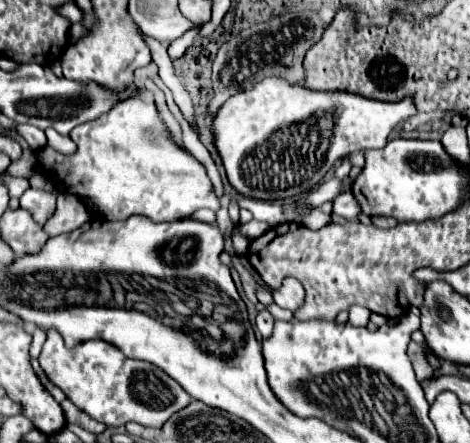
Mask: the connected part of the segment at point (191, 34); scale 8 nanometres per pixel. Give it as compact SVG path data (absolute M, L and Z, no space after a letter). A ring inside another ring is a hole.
M192 27L192 29L188 29L182 37L174 39L174 41L170 43L170 47L168 47L168 55L170 55L170 59L178 59L178 57L182 57L182 53L196 41L198 33L200 33L200 27Z

